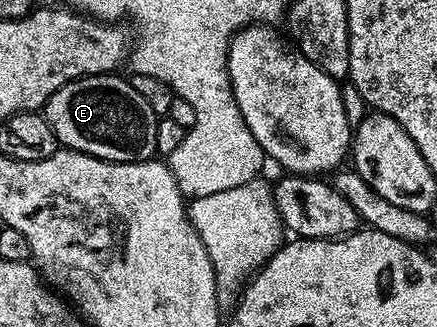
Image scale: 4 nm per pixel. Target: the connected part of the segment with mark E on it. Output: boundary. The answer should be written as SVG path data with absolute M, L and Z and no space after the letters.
M109 73L107 75L83 75L81 79L75 79L69 83L64 83L61 85L52 95L48 98L47 103L44 104L42 108L42 114L45 119L48 120L50 129L54 129L56 134L57 144L61 148L70 150L70 151L81 151L87 155L93 155L99 159L105 159L111 163L137 163L143 159L150 159L156 155L156 125L158 122L158 114L154 108L148 104L148 99L135 87L132 83L127 83L126 80L120 76L120 73Z

